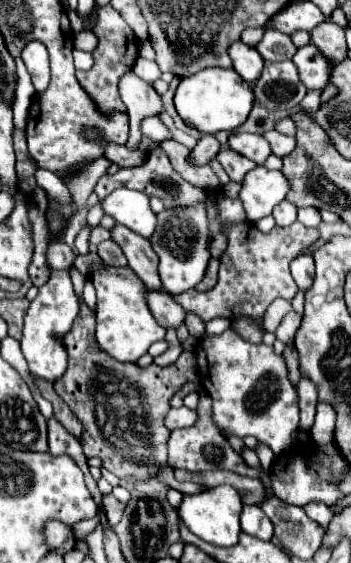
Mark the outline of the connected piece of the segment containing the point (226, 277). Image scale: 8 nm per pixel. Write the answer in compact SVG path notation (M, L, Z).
M245 221L229 227L225 235L229 235L229 245L221 257L217 285L205 293L189 291L183 293L183 297L175 297L179 305L183 305L187 311L197 313L205 321L211 321L219 315L229 319L247 315L261 321L267 305L277 297L293 299L299 289L289 273L289 263L319 237L319 231L307 229L305 225L295 221L289 227L275 227L271 233L261 233L249 221Z

